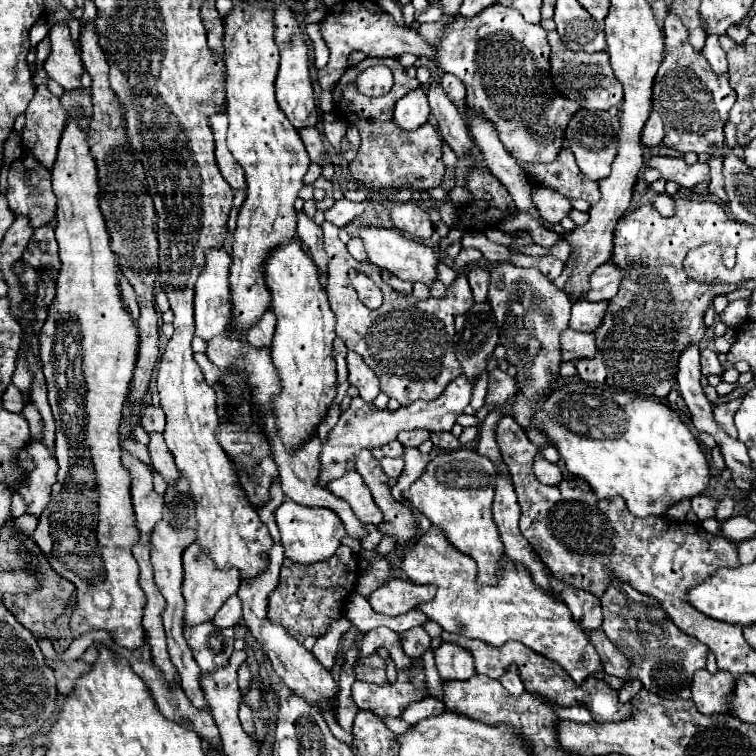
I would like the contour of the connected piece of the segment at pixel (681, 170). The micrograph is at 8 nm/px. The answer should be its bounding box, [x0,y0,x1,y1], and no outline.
[647,155,709,189]

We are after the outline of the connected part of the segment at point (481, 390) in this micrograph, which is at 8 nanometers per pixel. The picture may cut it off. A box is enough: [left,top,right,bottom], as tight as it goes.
[470,372,488,411]

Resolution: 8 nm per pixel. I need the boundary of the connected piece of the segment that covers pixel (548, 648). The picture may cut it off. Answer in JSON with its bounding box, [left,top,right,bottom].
[401,525,603,683]

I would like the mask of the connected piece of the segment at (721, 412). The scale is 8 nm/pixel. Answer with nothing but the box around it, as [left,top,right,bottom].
[713,397,741,437]

